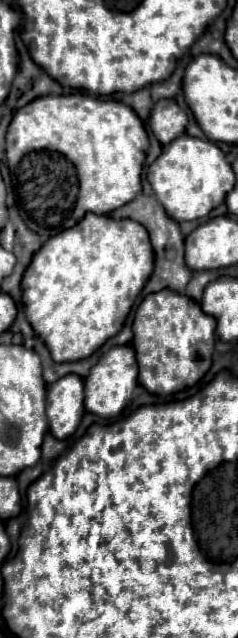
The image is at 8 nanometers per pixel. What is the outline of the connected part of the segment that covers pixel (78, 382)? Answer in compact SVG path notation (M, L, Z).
M66 375L48 385L46 413L56 439L66 439L76 431L84 415L84 383L78 375Z

